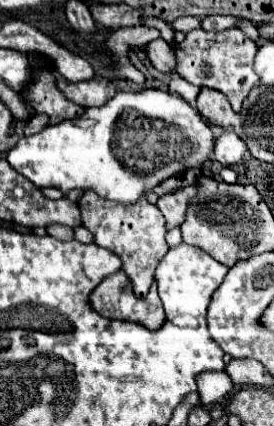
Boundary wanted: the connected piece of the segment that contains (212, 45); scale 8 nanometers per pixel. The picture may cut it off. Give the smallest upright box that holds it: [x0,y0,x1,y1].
[176,29,258,113]

